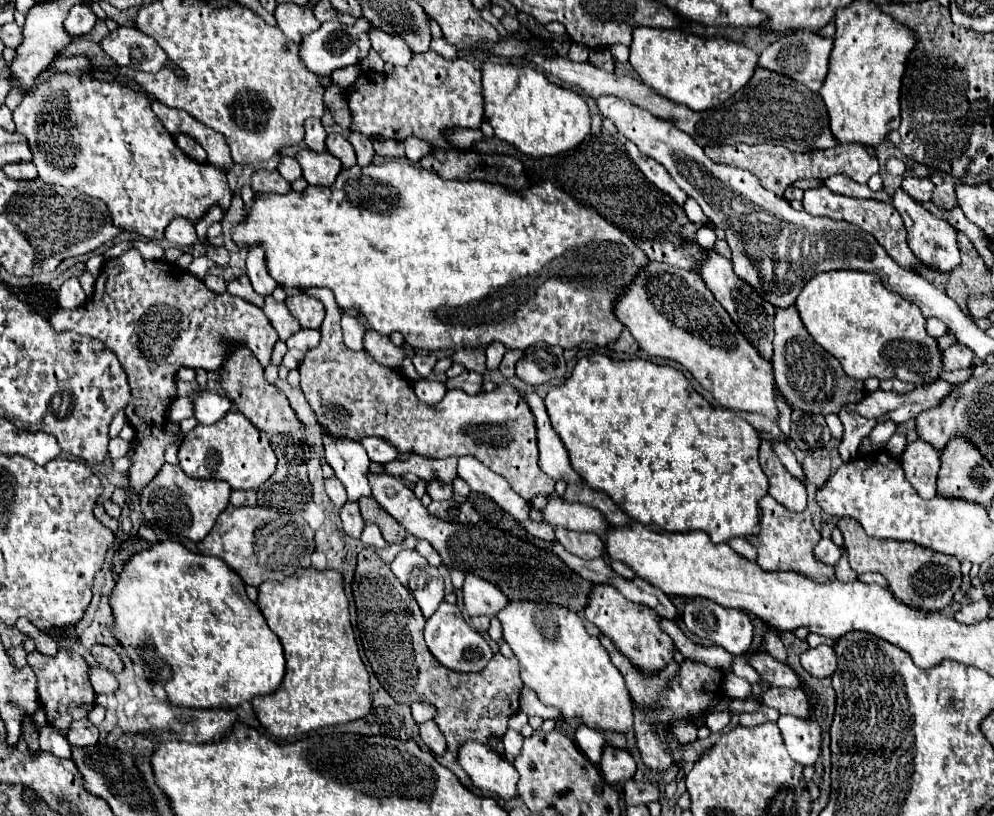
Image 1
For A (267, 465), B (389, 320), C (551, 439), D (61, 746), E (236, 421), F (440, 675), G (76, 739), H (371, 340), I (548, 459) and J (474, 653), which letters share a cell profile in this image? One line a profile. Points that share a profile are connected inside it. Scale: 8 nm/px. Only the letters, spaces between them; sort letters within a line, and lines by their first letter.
A E
B
C I
D
F
G
H
J

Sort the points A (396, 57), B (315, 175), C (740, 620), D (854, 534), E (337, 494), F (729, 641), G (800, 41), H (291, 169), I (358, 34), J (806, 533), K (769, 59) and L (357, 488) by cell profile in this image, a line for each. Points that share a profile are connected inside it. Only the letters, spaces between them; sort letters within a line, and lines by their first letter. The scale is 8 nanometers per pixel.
A
B
C F
D
E
G K
H
I
J
L

